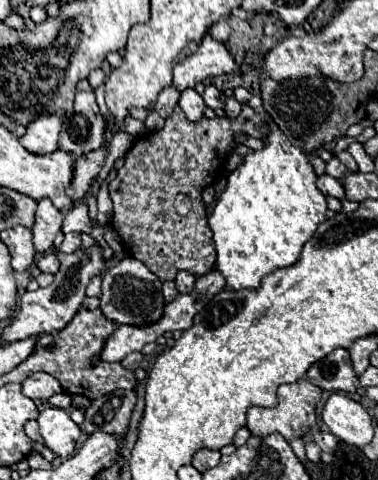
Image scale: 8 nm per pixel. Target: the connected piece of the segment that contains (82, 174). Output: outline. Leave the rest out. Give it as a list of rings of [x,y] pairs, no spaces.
[[[100,148],[100,150],[94,150],[92,154],[88,154],[88,158],[78,158],[74,162],[74,180],[72,180],[72,186],[68,188],[68,194],[72,194],[72,198],[78,202],[84,192],[88,190],[90,186],[90,180],[100,174],[100,168],[106,160],[106,148]]]

